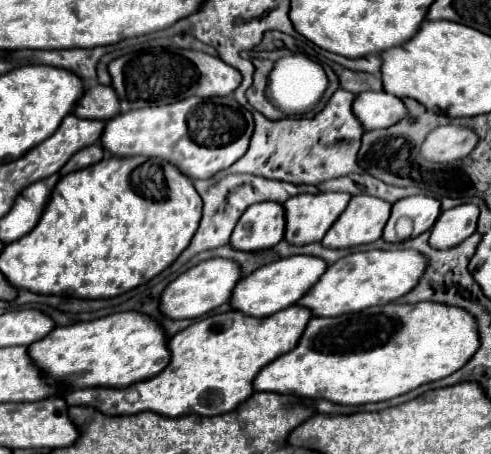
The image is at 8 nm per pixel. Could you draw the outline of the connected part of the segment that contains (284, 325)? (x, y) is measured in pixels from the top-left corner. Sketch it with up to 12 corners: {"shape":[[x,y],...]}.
{"shape":[[299,304],[267,318],[197,320],[171,362],[127,388],[79,388],[69,406],[217,416],[253,396],[297,346]]}

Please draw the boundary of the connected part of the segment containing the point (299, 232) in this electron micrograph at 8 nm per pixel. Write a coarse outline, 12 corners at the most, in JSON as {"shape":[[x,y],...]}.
{"shape":[[345,192],[291,196],[289,244],[321,242],[347,208]]}

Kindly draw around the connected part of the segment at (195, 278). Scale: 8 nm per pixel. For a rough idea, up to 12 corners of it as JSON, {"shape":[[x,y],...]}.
{"shape":[[209,258],[161,296],[173,320],[199,318],[231,300],[241,266]]}

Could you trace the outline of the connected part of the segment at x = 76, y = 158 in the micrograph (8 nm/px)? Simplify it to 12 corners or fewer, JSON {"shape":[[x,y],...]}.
{"shape":[[99,144],[81,148],[61,168],[61,176],[87,168],[103,158]]}

